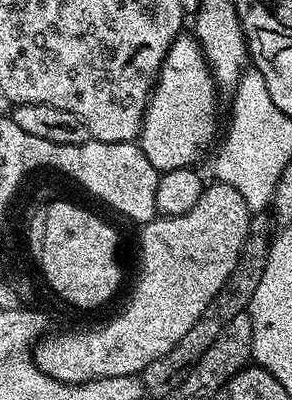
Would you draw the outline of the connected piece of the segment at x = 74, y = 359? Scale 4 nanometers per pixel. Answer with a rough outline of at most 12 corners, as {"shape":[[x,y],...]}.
{"shape":[[233,186],[142,225],[127,309],[48,335],[62,384],[139,376],[193,330],[252,233]]}

